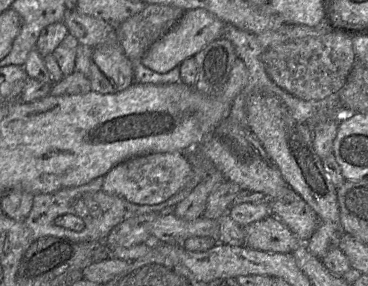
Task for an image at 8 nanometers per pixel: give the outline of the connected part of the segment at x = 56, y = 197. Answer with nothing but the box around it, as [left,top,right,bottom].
[24,147,213,242]

